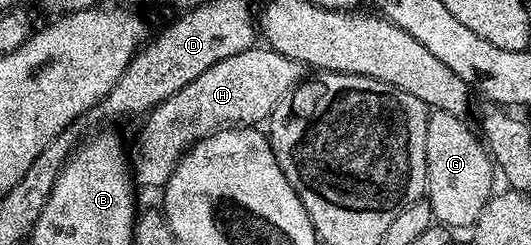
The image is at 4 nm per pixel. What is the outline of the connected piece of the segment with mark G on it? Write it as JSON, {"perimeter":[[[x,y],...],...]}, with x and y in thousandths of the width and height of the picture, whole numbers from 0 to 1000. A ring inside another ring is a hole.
{"perimeter":[[[834,449],[802,486],[802,792],[819,910],[849,931],[891,927],[934,776],[934,682],[902,551],[878,506]]]}

